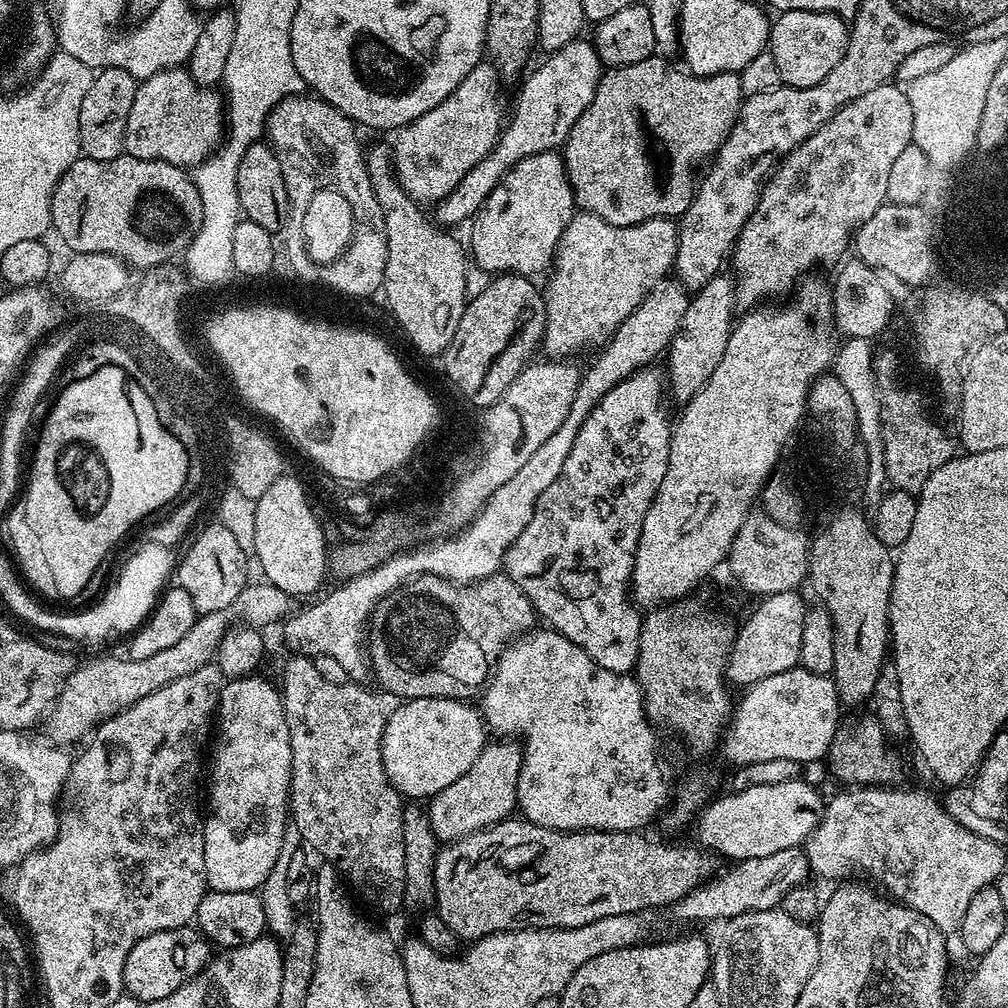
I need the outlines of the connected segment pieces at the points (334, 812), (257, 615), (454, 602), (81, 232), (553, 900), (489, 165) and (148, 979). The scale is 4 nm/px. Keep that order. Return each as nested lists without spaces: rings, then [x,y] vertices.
[[[292,654],[284,664],[284,684],[282,683],[282,695],[284,697],[284,713],[286,714],[286,730],[290,730],[290,754],[292,755],[292,790],[290,793],[290,820],[298,826],[303,843],[313,853],[317,852],[321,861],[335,866],[341,876],[350,885],[351,891],[357,897],[361,896],[372,908],[380,912],[396,912],[405,907],[404,888],[406,886],[406,858],[402,854],[402,814],[404,813],[405,801],[401,794],[384,772],[382,766],[382,734],[384,733],[384,722],[386,719],[386,708],[376,701],[372,692],[367,692],[364,686],[356,682],[346,684],[335,684],[326,682],[322,674],[318,674],[318,666],[311,656]]]
[[[267,582],[259,583],[248,583],[242,594],[234,598],[228,611],[197,615],[194,626],[186,632],[185,637],[158,654],[150,654],[150,658],[129,660],[123,655],[100,656],[97,660],[86,661],[85,664],[77,663],[69,674],[60,697],[43,721],[42,728],[48,731],[45,732],[47,739],[61,746],[73,746],[76,743],[79,745],[85,738],[91,737],[102,720],[117,716],[123,708],[146,698],[146,694],[154,694],[154,690],[174,682],[174,678],[186,678],[186,674],[198,670],[198,666],[213,663],[218,646],[233,627],[232,620],[240,619],[240,622],[248,626],[279,625],[289,615],[290,598],[285,592],[278,590],[278,586]]]
[[[506,574],[471,584],[455,584],[441,576],[415,576],[376,603],[366,629],[370,672],[401,701],[446,698],[468,702],[488,683],[505,648],[537,620],[536,607],[522,586]]]
[[[127,154],[113,160],[89,160],[87,158],[75,160],[66,170],[66,174],[62,174],[62,178],[52,195],[52,228],[54,232],[57,232],[64,239],[64,244],[68,247],[68,250],[72,252],[97,252],[98,254],[117,256],[132,270],[135,270],[135,268],[143,270],[146,267],[158,267],[159,264],[175,261],[177,259],[176,255],[179,257],[191,246],[193,238],[198,234],[202,216],[202,198],[198,196],[198,186],[192,181],[191,175],[185,169],[173,164],[167,164],[161,160],[143,160],[142,158],[134,158]]]
[[[509,818],[501,824],[493,824],[490,828],[483,828],[481,832],[475,832],[469,836],[463,836],[461,840],[445,843],[437,851],[434,862],[434,912],[454,930],[454,934],[461,941],[471,942],[481,940],[484,936],[498,934],[499,932],[517,932],[527,928],[577,928],[586,926],[590,922],[598,922],[598,918],[610,918],[614,914],[634,914],[635,912],[651,913],[652,908],[671,909],[682,898],[693,892],[700,884],[707,884],[717,875],[717,857],[713,853],[699,847],[675,848],[674,845],[659,844],[656,840],[644,836],[643,831],[635,832],[555,832],[553,828],[543,828],[537,824],[531,824],[523,818]]]
[[[577,38],[566,42],[566,46],[555,49],[549,55],[552,56],[549,60],[542,61],[536,69],[533,67],[527,73],[526,79],[519,85],[521,88],[520,93],[516,96],[516,109],[513,110],[509,120],[507,117],[500,133],[500,139],[497,140],[492,150],[484,155],[482,162],[478,162],[478,166],[474,166],[474,170],[470,170],[470,174],[466,174],[466,178],[462,178],[462,182],[458,182],[458,186],[435,205],[436,216],[434,215],[434,220],[437,225],[452,226],[448,224],[460,224],[463,220],[465,222],[471,221],[480,211],[480,207],[488,201],[488,195],[496,189],[501,178],[519,160],[534,154],[555,152],[568,139],[574,122],[578,122],[578,118],[582,118],[582,110],[586,110],[586,106],[590,106],[590,102],[594,102],[594,90],[598,90],[598,82],[602,75],[602,65],[596,53],[595,43],[591,39],[584,39]]]
[[[195,926],[162,930],[158,934],[150,934],[142,938],[130,950],[124,967],[124,992],[147,1006],[158,998],[166,998],[174,994],[190,978],[194,978],[208,965],[214,955],[213,945]]]

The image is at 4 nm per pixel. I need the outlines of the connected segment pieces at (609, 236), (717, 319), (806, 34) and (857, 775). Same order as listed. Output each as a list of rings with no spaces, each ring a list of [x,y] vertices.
[[[577,211],[556,243],[556,255],[552,257],[547,273],[548,289],[545,287],[542,292],[548,319],[543,355],[548,358],[576,358],[587,348],[595,349],[607,344],[621,322],[630,318],[632,311],[646,298],[649,290],[673,271],[679,237],[677,221],[672,218],[647,220],[634,226],[610,226],[610,222],[598,218],[598,214]]]
[[[718,275],[706,282],[706,286],[695,289],[686,306],[682,326],[666,349],[666,388],[671,399],[673,396],[679,402],[687,402],[694,398],[694,394],[698,394],[698,390],[702,390],[702,386],[706,386],[718,362],[722,362],[722,354],[726,354],[726,342],[734,327],[732,311],[737,311],[737,308],[736,281],[731,275]]]
[[[790,10],[781,12],[773,19],[768,33],[767,51],[774,54],[778,66],[781,85],[789,88],[818,86],[838,62],[848,45],[849,25],[845,17],[834,12],[815,12],[814,10]]]
[[[875,715],[860,716],[857,720],[845,719],[828,751],[827,767],[844,786],[899,785],[904,776],[904,760],[888,744],[891,744],[890,737],[882,730]]]

